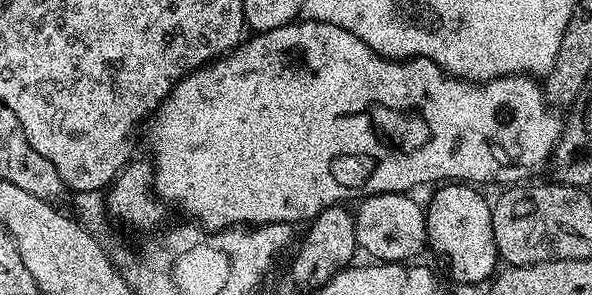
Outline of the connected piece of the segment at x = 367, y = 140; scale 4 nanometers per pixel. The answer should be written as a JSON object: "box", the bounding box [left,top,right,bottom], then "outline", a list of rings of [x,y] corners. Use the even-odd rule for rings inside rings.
{"box":[147,19,562,231],"outline":[[[304,19],[304,20],[303,20],[303,21],[293,21],[293,22],[291,22],[291,23],[287,23],[287,24],[286,24],[286,25],[282,25],[282,26],[281,26],[281,27],[279,27],[279,28],[278,28],[278,29],[270,29],[270,30],[269,30],[269,31],[262,31],[262,32],[259,32],[259,33],[256,33],[256,34],[253,34],[253,35],[252,35],[252,36],[251,36],[251,37],[248,37],[248,38],[245,38],[245,39],[244,39],[244,40],[243,40],[243,42],[241,42],[241,44],[240,44],[240,46],[239,46],[239,47],[234,47],[234,48],[232,48],[232,50],[231,50],[231,51],[229,51],[229,52],[228,52],[228,54],[227,54],[227,55],[221,55],[221,56],[220,56],[220,58],[218,58],[218,59],[214,59],[214,60],[212,60],[212,62],[210,62],[210,63],[208,63],[208,64],[206,64],[206,65],[205,65],[205,67],[200,67],[200,68],[199,68],[199,69],[197,69],[197,70],[196,70],[196,71],[192,71],[192,72],[191,72],[191,73],[190,73],[190,74],[189,74],[189,75],[188,75],[188,76],[187,76],[187,77],[186,77],[186,78],[184,78],[184,79],[180,79],[180,80],[179,80],[179,81],[178,81],[178,82],[177,82],[177,83],[176,83],[176,84],[175,84],[175,85],[173,85],[173,87],[172,87],[172,92],[170,92],[170,93],[169,93],[169,94],[168,94],[168,96],[166,96],[166,97],[165,97],[165,99],[164,99],[164,100],[163,100],[163,101],[162,101],[162,102],[160,102],[160,106],[159,106],[159,107],[157,107],[157,108],[156,108],[156,110],[155,110],[155,112],[154,112],[154,118],[153,118],[153,119],[152,119],[152,120],[151,120],[151,122],[149,122],[149,123],[148,123],[148,124],[147,124],[147,127],[148,127],[148,126],[149,126],[149,127],[148,127],[148,143],[149,143],[149,145],[150,145],[150,146],[152,146],[152,155],[151,155],[151,154],[150,154],[150,159],[151,159],[151,162],[152,162],[152,163],[153,163],[153,164],[154,164],[154,190],[155,190],[155,192],[156,192],[156,194],[157,194],[157,195],[159,195],[159,196],[160,196],[160,198],[161,198],[161,200],[163,200],[163,202],[164,202],[164,203],[165,203],[165,204],[168,204],[168,205],[171,205],[171,203],[173,203],[173,205],[174,205],[174,206],[176,206],[176,207],[181,207],[181,209],[182,209],[182,210],[184,210],[184,211],[185,211],[185,213],[186,213],[186,214],[188,214],[188,215],[189,215],[189,217],[190,217],[190,218],[192,218],[192,219],[189,219],[189,220],[192,220],[192,221],[198,221],[198,223],[199,223],[199,226],[201,226],[201,227],[203,227],[203,228],[205,228],[205,229],[207,229],[207,230],[210,230],[210,231],[223,231],[223,230],[224,230],[224,228],[225,228],[225,227],[232,227],[232,226],[235,226],[235,225],[259,225],[259,224],[261,224],[261,223],[288,223],[288,222],[289,222],[289,219],[290,219],[290,217],[288,217],[288,215],[304,215],[304,214],[306,214],[306,215],[305,215],[305,216],[307,216],[307,215],[308,215],[308,214],[309,214],[309,213],[315,213],[315,212],[317,212],[317,211],[321,211],[321,209],[323,209],[323,208],[324,208],[324,207],[335,207],[335,206],[337,206],[337,204],[339,204],[339,203],[340,203],[340,202],[341,202],[341,201],[348,201],[348,200],[344,200],[344,199],[348,199],[348,198],[350,198],[350,197],[351,197],[351,195],[352,195],[352,191],[364,191],[364,192],[360,192],[360,193],[363,193],[363,194],[364,194],[364,195],[365,195],[365,196],[369,196],[369,195],[383,195],[383,194],[385,194],[385,193],[408,193],[408,192],[411,192],[411,191],[412,191],[412,190],[413,190],[413,189],[412,189],[412,188],[411,188],[411,187],[416,187],[416,186],[418,186],[418,185],[419,185],[419,183],[432,183],[432,184],[431,184],[431,185],[436,185],[436,184],[439,184],[439,183],[440,183],[440,182],[441,182],[441,181],[463,181],[463,182],[465,182],[465,183],[467,183],[467,184],[469,184],[469,185],[481,185],[481,184],[480,184],[480,183],[504,183],[504,184],[500,184],[500,185],[516,185],[516,184],[519,184],[519,183],[520,183],[520,182],[521,182],[521,181],[524,181],[524,180],[527,180],[527,179],[524,179],[524,178],[526,178],[526,177],[527,177],[527,175],[532,175],[532,174],[534,174],[534,173],[535,173],[535,171],[540,171],[540,170],[542,170],[542,169],[543,169],[543,167],[544,167],[544,170],[545,170],[545,168],[547,168],[547,167],[548,167],[548,166],[549,166],[549,163],[550,163],[550,160],[551,160],[551,157],[552,157],[552,151],[553,151],[553,150],[554,150],[554,148],[556,148],[556,143],[557,143],[557,142],[558,142],[558,140],[560,140],[560,133],[561,133],[561,130],[562,130],[562,119],[561,119],[561,116],[559,116],[559,117],[558,117],[558,116],[556,116],[556,114],[558,114],[558,111],[557,111],[557,108],[556,108],[556,107],[555,107],[555,106],[553,106],[553,104],[551,104],[551,103],[549,103],[549,102],[548,102],[548,97],[547,97],[547,95],[545,95],[545,93],[544,93],[544,88],[543,88],[543,86],[541,86],[541,84],[540,84],[540,83],[539,83],[539,82],[537,82],[537,80],[536,80],[536,79],[535,79],[535,78],[533,78],[533,76],[530,76],[530,75],[503,75],[503,76],[502,76],[502,77],[498,77],[498,78],[497,78],[497,79],[486,79],[486,80],[483,80],[483,81],[473,81],[473,80],[471,80],[471,79],[458,79],[458,78],[456,78],[456,76],[454,76],[454,75],[450,75],[450,74],[447,74],[447,73],[446,73],[446,72],[445,72],[445,71],[444,71],[444,70],[443,70],[443,69],[442,69],[442,68],[441,68],[441,67],[439,67],[439,66],[438,66],[438,65],[437,65],[437,63],[435,63],[435,62],[434,62],[434,61],[430,61],[430,60],[429,60],[429,59],[402,59],[402,60],[399,60],[399,59],[384,59],[384,58],[383,58],[383,57],[381,57],[381,56],[380,56],[380,55],[379,55],[379,53],[377,53],[377,51],[375,51],[375,50],[374,50],[374,49],[370,49],[370,45],[366,45],[366,44],[365,44],[365,43],[363,43],[363,42],[362,42],[362,41],[358,41],[358,37],[354,37],[354,33],[346,33],[346,29],[338,29],[338,25],[330,25],[330,24],[329,24],[329,23],[320,23],[320,22],[318,22],[318,21],[317,21],[317,20],[316,20],[316,19]]]}

